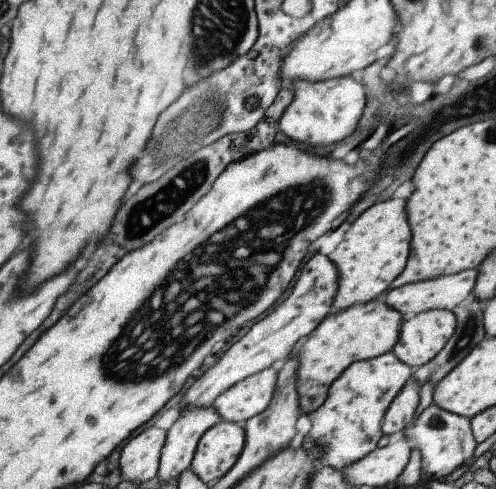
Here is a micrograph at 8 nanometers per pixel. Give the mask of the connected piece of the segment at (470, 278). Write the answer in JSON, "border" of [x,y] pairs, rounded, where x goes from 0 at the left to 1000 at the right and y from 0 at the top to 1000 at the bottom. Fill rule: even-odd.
{"border":[[[942,550],[911,562],[893,562],[875,571],[821,579],[813,585],[782,593],[768,607],[788,630],[808,640],[813,654],[825,654],[847,638],[869,632],[897,632],[909,636],[938,609],[948,605],[956,587],[964,552]]]}

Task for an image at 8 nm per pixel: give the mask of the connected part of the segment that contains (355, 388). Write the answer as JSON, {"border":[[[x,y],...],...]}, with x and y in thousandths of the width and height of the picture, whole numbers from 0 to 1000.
{"border":[[[784,718],[708,742],[665,785],[651,826],[619,847],[627,863],[627,896],[619,898],[649,920],[645,943],[653,951],[690,963],[760,912],[772,892],[766,877],[772,849],[792,812],[827,773],[825,761],[825,751]]]}

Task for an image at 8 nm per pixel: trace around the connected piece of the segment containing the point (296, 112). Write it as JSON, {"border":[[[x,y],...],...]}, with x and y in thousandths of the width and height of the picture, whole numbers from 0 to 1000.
{"border":[[[704,153],[635,168],[599,162],[589,168],[585,184],[591,188],[589,209],[563,243],[563,262],[591,290],[623,299],[659,299],[683,290],[716,266],[736,198],[728,170]]]}

